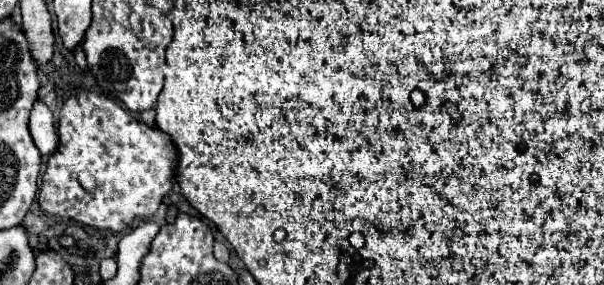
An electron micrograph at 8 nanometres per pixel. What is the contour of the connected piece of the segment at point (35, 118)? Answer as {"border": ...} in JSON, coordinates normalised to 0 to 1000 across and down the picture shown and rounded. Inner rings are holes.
{"border":[[[61,354],[51,382],[51,418],[48,418],[48,460],[51,481],[61,509],[61,523],[71,544],[81,544],[91,530],[94,516],[94,446],[91,446],[91,411],[84,396],[84,382],[71,361]]]}

